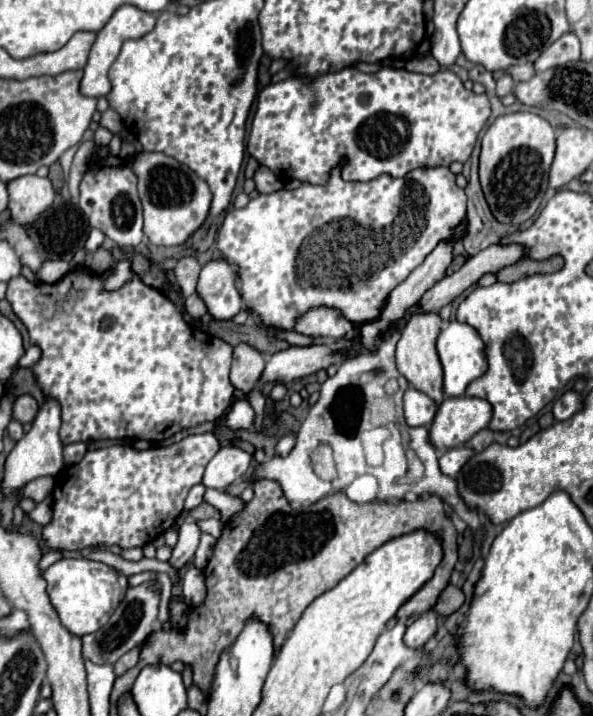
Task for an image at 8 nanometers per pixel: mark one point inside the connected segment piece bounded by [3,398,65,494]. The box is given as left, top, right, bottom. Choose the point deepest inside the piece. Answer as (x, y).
(39, 453)

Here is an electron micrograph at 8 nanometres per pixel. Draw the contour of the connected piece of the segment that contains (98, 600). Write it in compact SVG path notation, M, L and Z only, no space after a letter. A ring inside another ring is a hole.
M63 558L49 566L43 576L47 580L47 594L51 604L59 612L63 626L79 638L93 634L107 624L109 616L121 604L129 586L127 576L103 562L93 562L87 558Z

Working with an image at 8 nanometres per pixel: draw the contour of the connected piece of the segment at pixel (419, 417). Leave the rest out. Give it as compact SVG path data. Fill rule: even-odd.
M409 388L405 392L405 420L409 426L427 426L433 422L437 404L423 392Z

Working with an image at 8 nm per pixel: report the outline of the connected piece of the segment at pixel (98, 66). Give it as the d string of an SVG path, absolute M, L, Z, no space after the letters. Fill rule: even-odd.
M121 6L113 16L111 20L103 26L103 30L97 32L97 40L89 52L89 60L87 60L87 66L85 66L85 74L81 78L81 86L79 86L79 92L83 96L93 96L93 98L99 98L99 96L107 96L109 90L111 90L111 82L107 78L107 72L111 68L111 64L115 62L115 58L119 56L119 50L123 46L125 40L129 38L143 38L147 32L151 32L151 28L155 28L155 16L149 14L149 12L143 12L135 6Z

